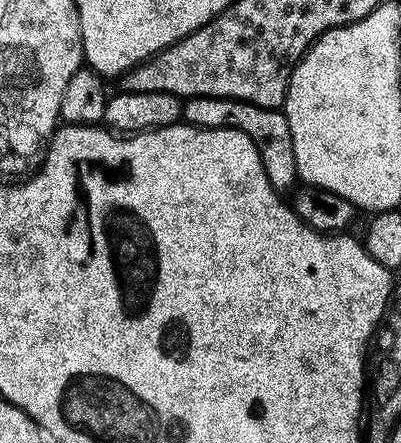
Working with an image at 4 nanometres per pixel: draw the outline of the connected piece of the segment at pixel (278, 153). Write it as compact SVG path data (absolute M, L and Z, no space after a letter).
M189 98L183 103L182 118L187 125L197 126L203 130L230 128L246 132L246 136L254 140L258 156L262 156L262 168L266 168L266 180L270 180L273 188L278 192L285 192L284 190L291 191L297 185L294 140L290 140L290 124L283 109L271 110L233 98Z

